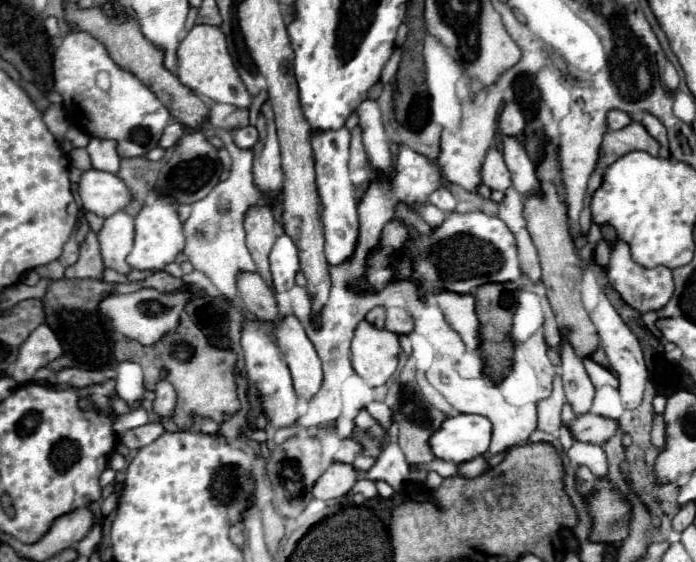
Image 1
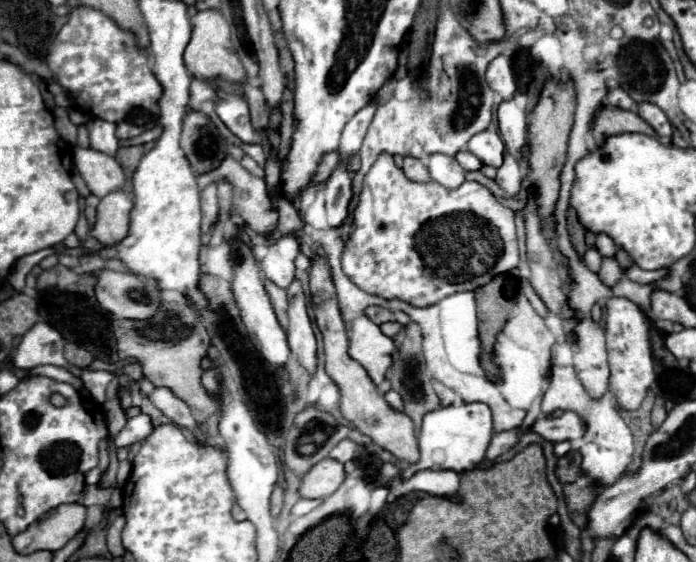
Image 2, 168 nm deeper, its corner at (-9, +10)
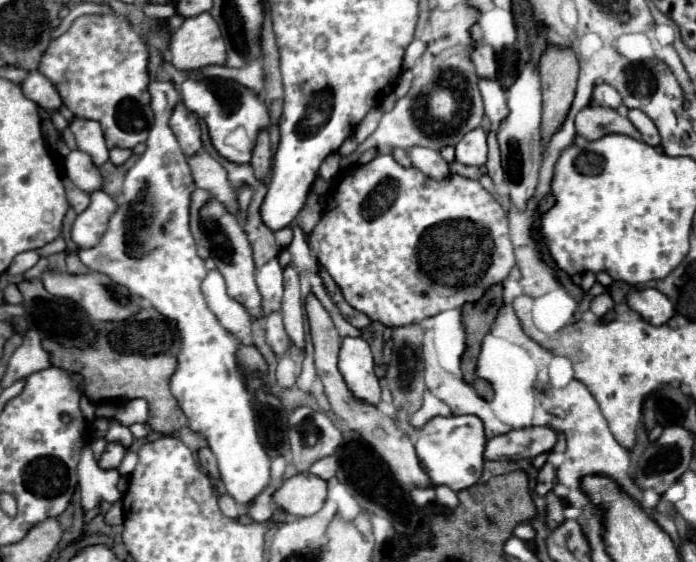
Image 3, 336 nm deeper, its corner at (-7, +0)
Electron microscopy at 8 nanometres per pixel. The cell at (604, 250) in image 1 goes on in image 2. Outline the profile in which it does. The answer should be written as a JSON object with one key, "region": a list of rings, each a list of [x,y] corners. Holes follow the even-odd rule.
{"region":[[[604,258],[602,260],[602,268],[600,268],[600,272],[598,272],[598,276],[600,276],[600,280],[606,284],[606,286],[614,286],[622,276],[624,276],[624,272],[620,270],[620,266],[618,266],[618,262],[616,262],[616,258]]]}

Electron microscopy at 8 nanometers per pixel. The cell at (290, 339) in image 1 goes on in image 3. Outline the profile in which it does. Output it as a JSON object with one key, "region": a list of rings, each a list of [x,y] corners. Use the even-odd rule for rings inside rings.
{"region":[[[294,266],[284,270],[284,300],[282,300],[282,316],[284,328],[292,340],[292,346],[304,352],[306,338],[304,338],[304,312],[302,312],[302,298],[300,298],[300,282],[298,272]]]}

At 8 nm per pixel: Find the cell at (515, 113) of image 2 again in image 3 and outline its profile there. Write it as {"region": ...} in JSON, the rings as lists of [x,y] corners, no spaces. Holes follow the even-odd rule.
{"region":[[[480,80],[478,82],[482,100],[484,100],[484,110],[486,116],[490,118],[492,126],[500,126],[504,122],[504,116],[508,116],[508,102],[506,102],[506,92],[498,82],[492,80]]]}

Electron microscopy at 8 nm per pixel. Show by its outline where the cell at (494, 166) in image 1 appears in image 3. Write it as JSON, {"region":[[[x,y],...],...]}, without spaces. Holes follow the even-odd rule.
{"region":[[[476,128],[468,132],[456,146],[456,160],[466,166],[484,166],[488,160],[488,144],[486,132]]]}

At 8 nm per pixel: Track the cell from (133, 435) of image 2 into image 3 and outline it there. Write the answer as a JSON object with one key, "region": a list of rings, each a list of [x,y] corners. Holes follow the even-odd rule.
{"region":[[[108,442],[98,466],[100,468],[118,468],[122,458],[124,458],[124,454],[126,454],[126,450],[128,448],[124,444],[120,444],[120,442]]]}

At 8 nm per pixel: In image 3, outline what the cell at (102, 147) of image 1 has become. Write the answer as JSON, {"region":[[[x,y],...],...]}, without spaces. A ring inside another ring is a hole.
{"region":[[[74,118],[74,122],[70,124],[70,130],[76,136],[78,150],[90,154],[96,166],[102,166],[108,160],[108,148],[106,148],[104,132],[102,132],[100,124],[96,124],[94,120]]]}

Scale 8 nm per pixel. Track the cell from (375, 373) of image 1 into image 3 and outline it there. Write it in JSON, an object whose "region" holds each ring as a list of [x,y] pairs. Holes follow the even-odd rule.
{"region":[[[344,338],[338,368],[358,400],[368,404],[380,402],[380,382],[374,372],[374,356],[364,338]]]}

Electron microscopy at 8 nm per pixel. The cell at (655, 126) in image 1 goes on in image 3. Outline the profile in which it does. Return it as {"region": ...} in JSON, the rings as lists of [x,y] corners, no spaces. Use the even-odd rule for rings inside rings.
{"region":[[[630,110],[630,112],[628,112],[628,118],[630,118],[632,124],[640,130],[640,134],[642,134],[642,138],[644,138],[646,144],[650,144],[650,146],[660,146],[660,132],[658,132],[656,124],[654,124],[644,112],[640,112],[640,110]]]}

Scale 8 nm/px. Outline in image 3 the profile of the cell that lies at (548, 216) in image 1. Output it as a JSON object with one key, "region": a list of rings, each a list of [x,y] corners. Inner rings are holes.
{"region":[[[546,48],[540,58],[540,80],[542,80],[542,146],[560,130],[564,116],[572,106],[576,84],[578,84],[578,60],[570,48]]]}

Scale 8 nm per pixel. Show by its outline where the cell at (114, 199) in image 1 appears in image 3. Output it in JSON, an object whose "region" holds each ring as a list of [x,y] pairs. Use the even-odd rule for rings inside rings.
{"region":[[[74,150],[64,158],[64,172],[66,176],[82,190],[82,192],[96,192],[102,190],[102,174],[100,170],[92,164],[92,158],[86,152]]]}

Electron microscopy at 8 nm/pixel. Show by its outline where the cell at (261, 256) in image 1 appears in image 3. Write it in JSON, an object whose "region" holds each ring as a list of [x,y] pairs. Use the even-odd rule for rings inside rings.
{"region":[[[200,152],[192,158],[188,158],[194,184],[202,190],[208,190],[210,196],[218,202],[222,202],[230,212],[234,212],[234,202],[238,198],[234,186],[228,180],[228,172],[224,166],[212,158],[208,152]]]}

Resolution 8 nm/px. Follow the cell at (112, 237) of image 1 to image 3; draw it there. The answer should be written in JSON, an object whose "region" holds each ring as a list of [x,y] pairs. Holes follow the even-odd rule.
{"region":[[[102,190],[92,192],[90,206],[78,214],[72,226],[72,240],[78,248],[92,248],[108,228],[108,220],[116,212],[116,202]]]}

